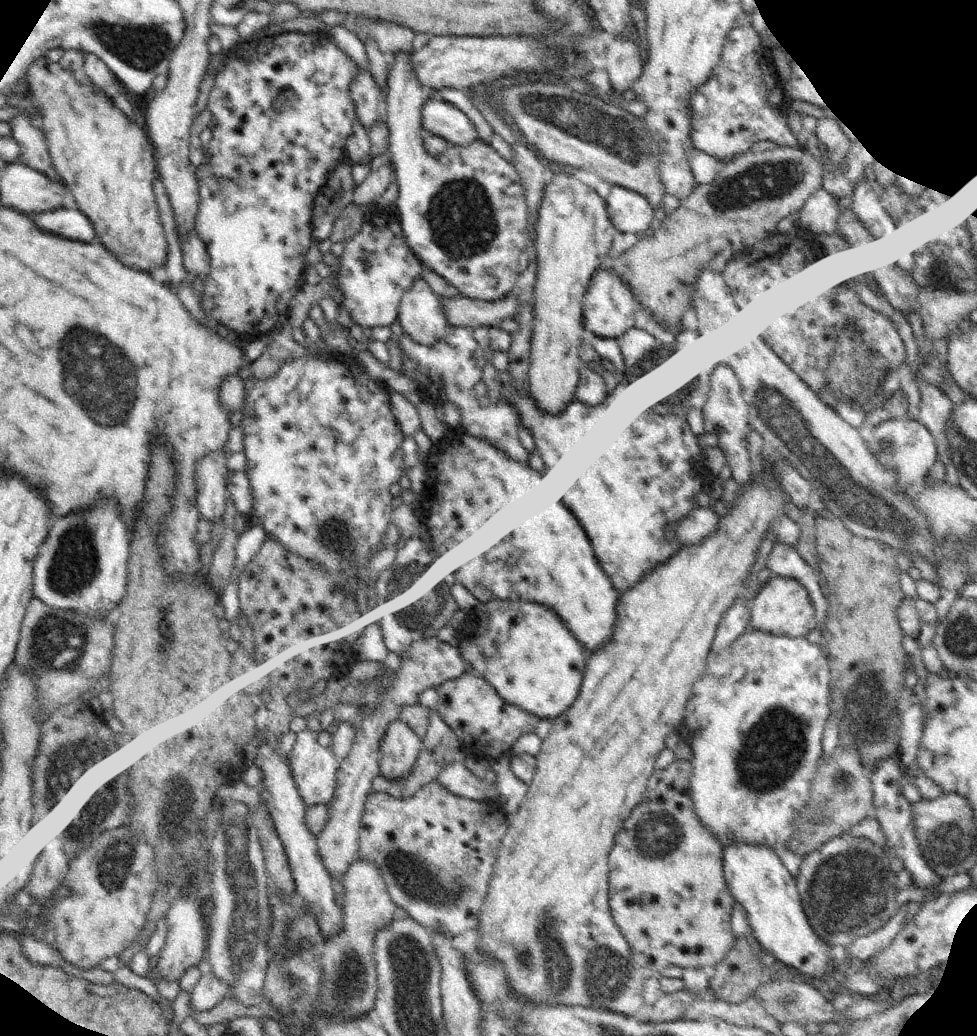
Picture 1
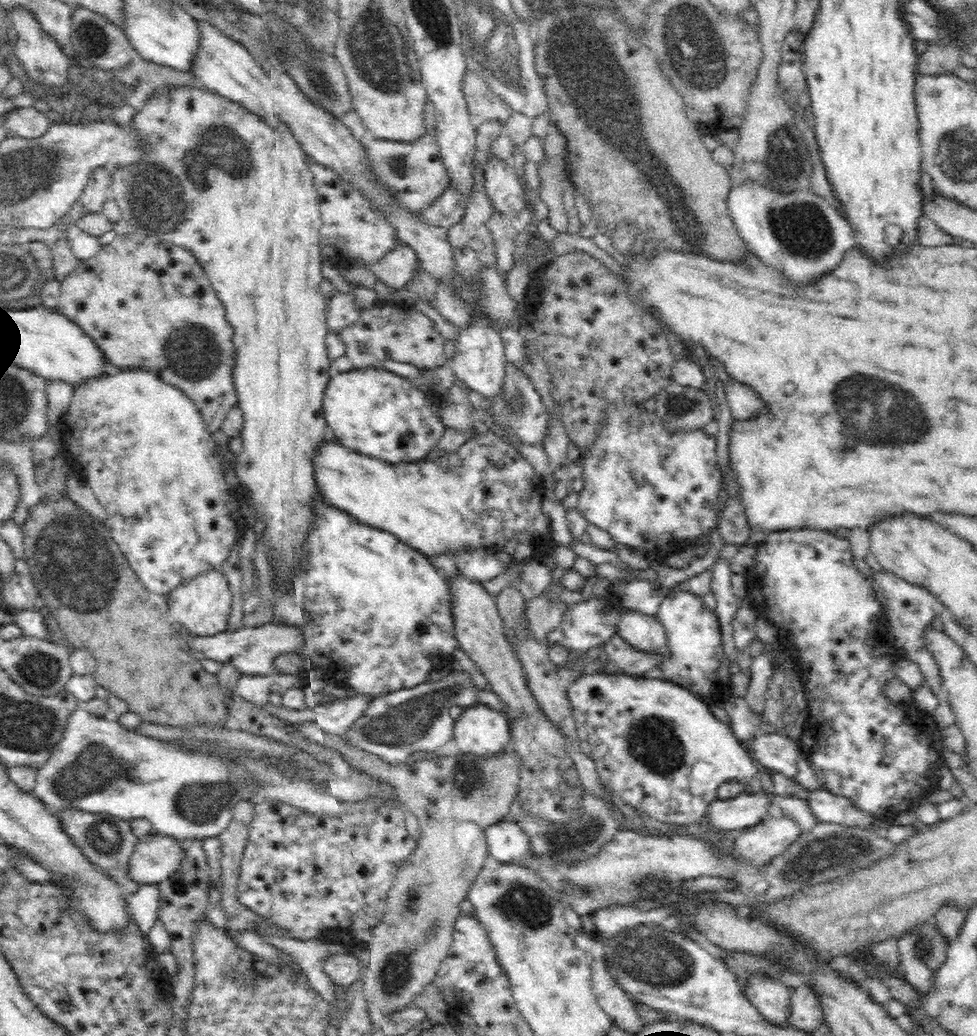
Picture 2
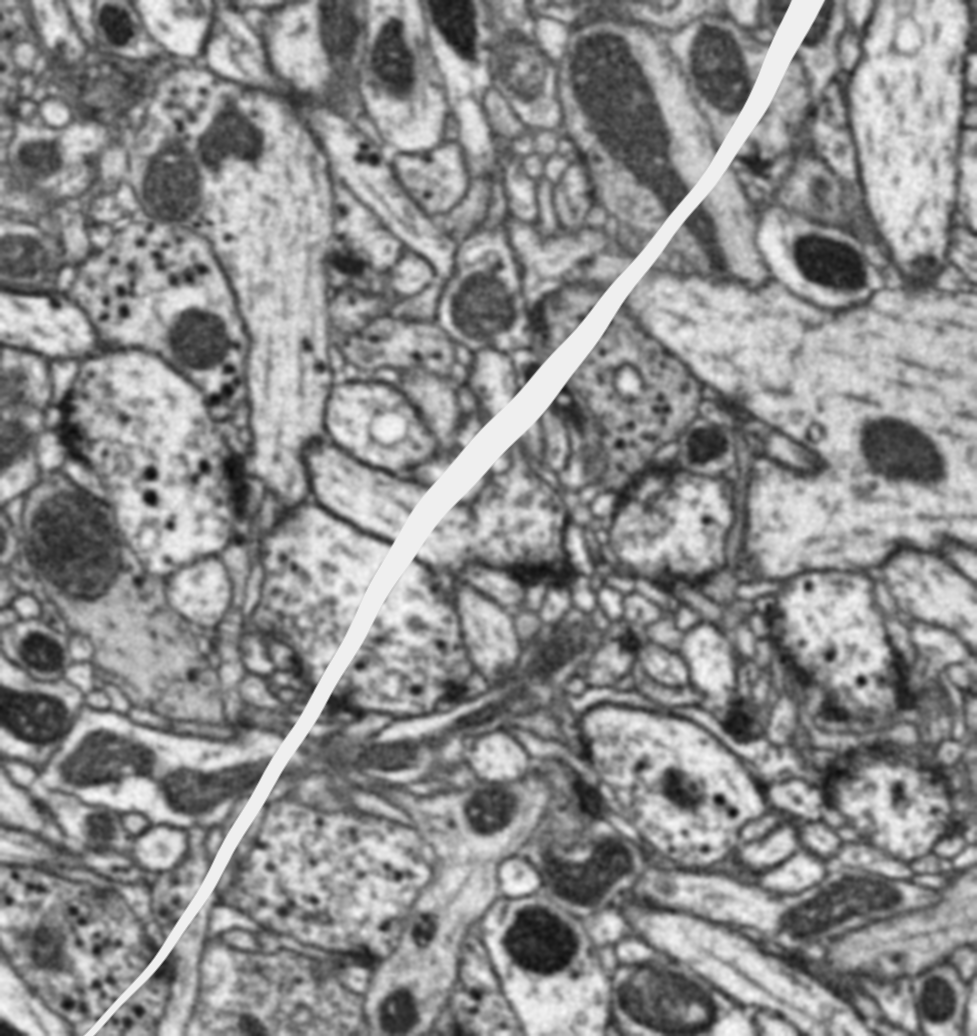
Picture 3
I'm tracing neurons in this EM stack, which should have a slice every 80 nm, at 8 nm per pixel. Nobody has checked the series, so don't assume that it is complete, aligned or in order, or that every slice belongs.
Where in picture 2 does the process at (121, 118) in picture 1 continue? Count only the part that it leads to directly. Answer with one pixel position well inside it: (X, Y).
(913, 547)

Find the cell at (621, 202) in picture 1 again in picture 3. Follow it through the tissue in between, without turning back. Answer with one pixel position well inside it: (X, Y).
(517, 877)

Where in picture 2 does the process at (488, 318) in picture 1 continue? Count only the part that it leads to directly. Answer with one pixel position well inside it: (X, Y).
(626, 659)

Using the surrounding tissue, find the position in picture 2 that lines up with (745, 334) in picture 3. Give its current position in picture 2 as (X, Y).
(716, 296)

